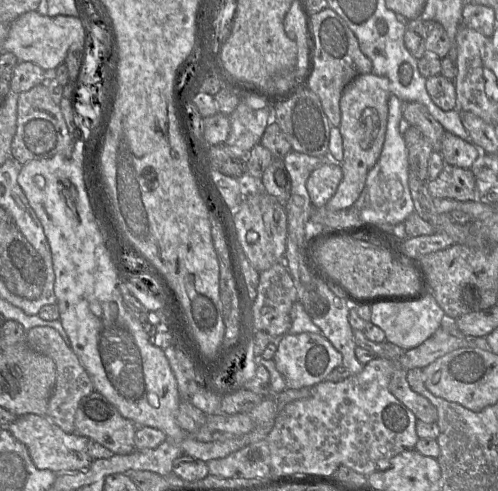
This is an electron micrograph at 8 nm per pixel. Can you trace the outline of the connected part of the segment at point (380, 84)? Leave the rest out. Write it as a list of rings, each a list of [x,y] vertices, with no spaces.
[[[373,73],[355,77],[344,88],[340,99],[341,122],[338,126],[343,140],[344,157],[340,166],[343,177],[335,194],[324,206],[327,210],[342,210],[352,207],[364,189],[366,177],[376,164],[383,143],[388,121],[390,81],[385,76]]]

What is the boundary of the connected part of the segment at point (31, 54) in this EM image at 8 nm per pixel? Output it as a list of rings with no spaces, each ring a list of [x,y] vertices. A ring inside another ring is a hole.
[[[38,11],[22,14],[8,26],[3,51],[14,54],[19,62],[31,62],[47,73],[52,73],[64,63],[71,51],[83,51],[85,45],[85,21],[80,17],[58,15],[50,17]]]

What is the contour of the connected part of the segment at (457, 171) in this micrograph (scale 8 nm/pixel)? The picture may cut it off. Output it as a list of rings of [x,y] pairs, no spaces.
[[[444,165],[438,177],[427,181],[427,189],[433,198],[473,201],[478,199],[474,169]]]

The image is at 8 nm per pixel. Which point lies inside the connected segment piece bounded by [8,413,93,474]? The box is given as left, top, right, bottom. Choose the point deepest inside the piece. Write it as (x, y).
(50, 447)

